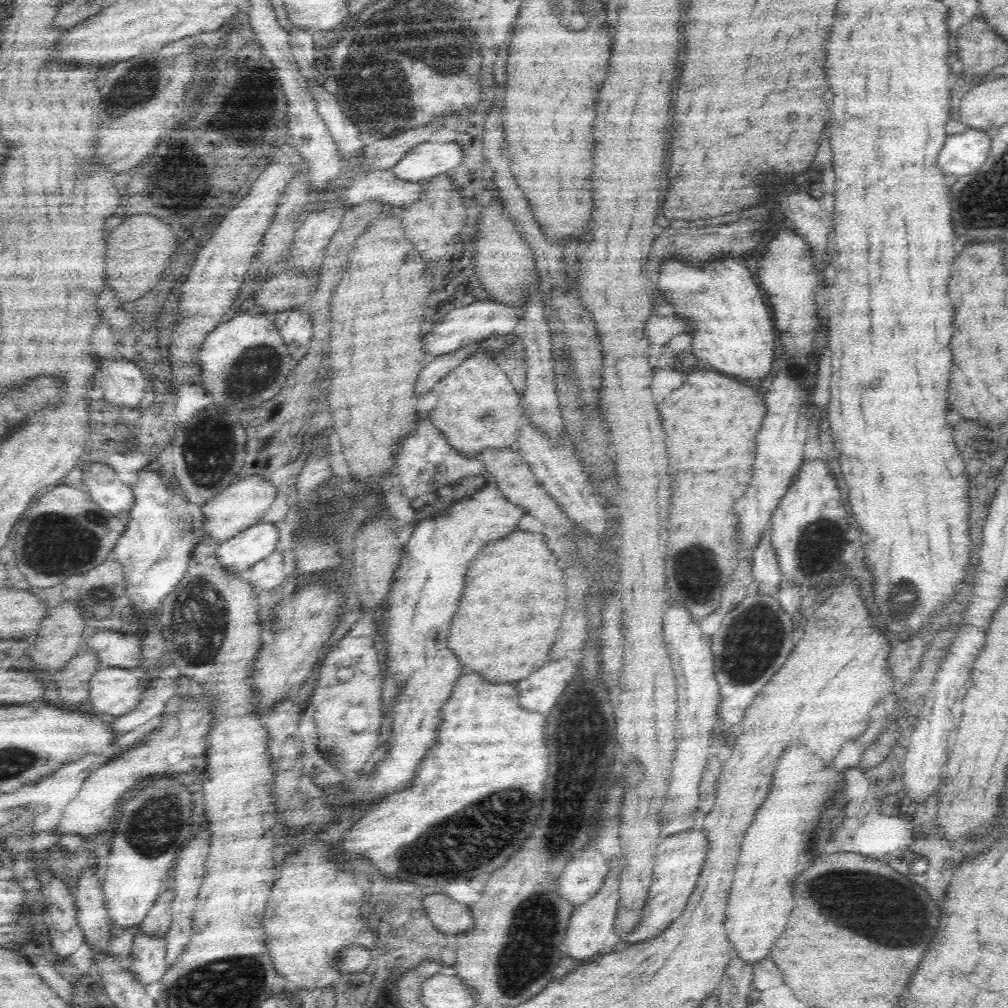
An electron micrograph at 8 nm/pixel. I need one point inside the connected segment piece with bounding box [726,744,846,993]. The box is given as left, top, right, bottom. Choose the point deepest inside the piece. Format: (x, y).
(791, 829)

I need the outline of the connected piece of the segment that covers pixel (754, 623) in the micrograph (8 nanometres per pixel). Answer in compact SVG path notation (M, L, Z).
M756 592L744 598L738 608L728 612L711 637L714 676L718 682L719 696L723 698L722 734L726 740L730 736L730 726L742 720L742 714L752 704L752 698L766 686L766 682L770 682L772 674L780 670L795 647L792 616L779 606L776 596L762 596Z

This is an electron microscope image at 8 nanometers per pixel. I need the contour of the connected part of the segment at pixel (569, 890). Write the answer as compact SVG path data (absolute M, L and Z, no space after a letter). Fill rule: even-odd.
M582 850L578 854L580 856L576 860L572 858L572 860L567 862L565 869L560 874L560 878L558 878L558 895L564 901L570 903L574 910L586 904L588 900L591 900L601 890L604 878L608 874L609 865L609 858L602 858L598 852L590 854L588 850Z

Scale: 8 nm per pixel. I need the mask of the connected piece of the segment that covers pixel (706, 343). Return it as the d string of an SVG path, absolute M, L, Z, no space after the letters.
M668 258L658 266L656 288L662 298L672 306L673 314L681 316L688 322L688 332L692 336L692 352L700 362L734 376L738 380L762 380L771 369L774 360L774 340L776 340L773 311L766 304L764 295L760 293L755 275L740 258L710 261L705 265L690 265L686 261Z

